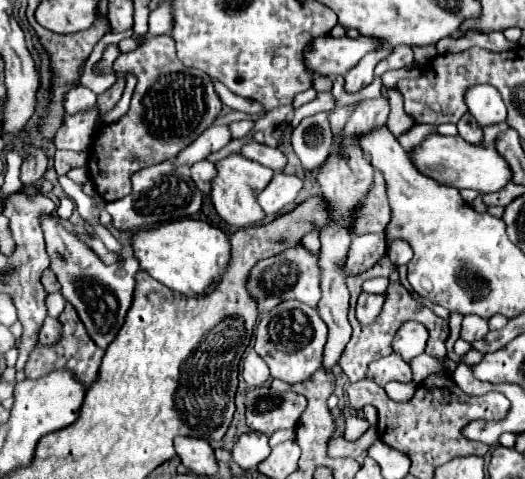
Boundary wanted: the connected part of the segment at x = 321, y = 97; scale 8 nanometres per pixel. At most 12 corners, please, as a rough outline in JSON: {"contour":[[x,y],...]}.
{"contour":[[330,92],[294,110],[290,126],[296,128],[302,118],[334,110]]}

